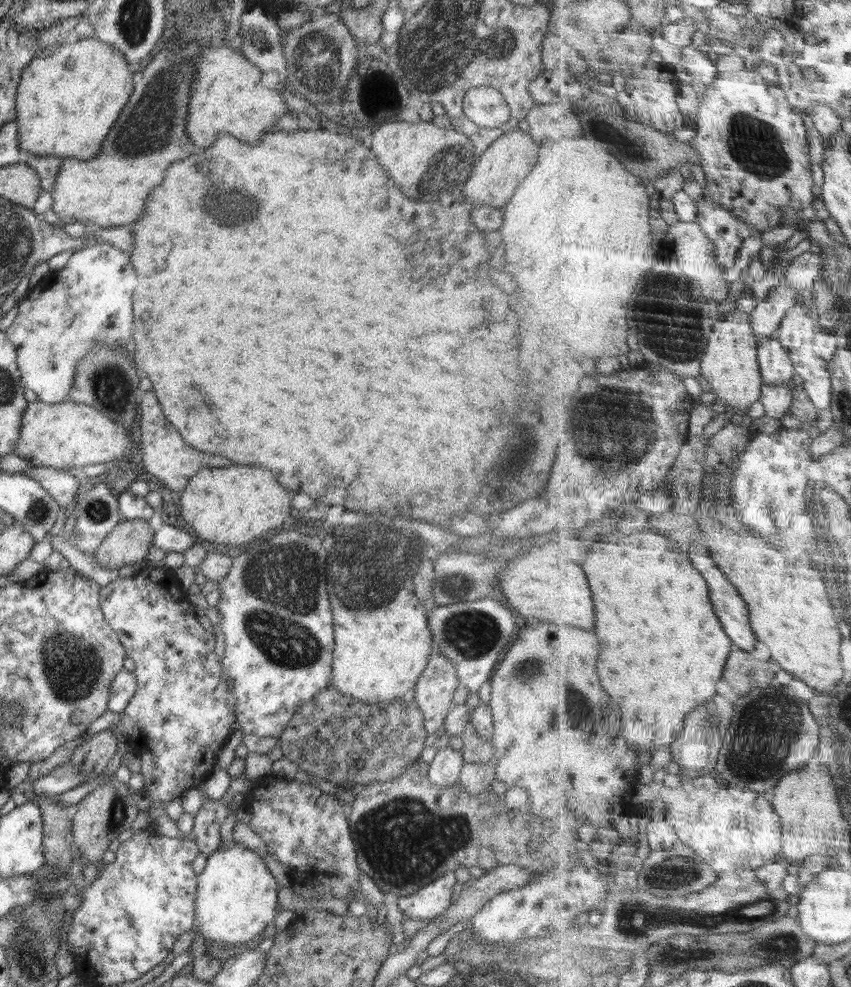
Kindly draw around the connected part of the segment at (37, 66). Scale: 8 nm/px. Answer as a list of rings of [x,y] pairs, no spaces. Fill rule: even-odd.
[[[95,36],[45,49],[43,54],[33,58],[23,68],[17,86],[15,124],[18,128],[18,147],[30,154],[56,156],[61,160],[70,157],[78,160],[94,158],[100,153],[106,134],[132,94],[136,78],[132,78],[132,72],[128,70],[130,66],[132,64],[117,48],[100,42]]]

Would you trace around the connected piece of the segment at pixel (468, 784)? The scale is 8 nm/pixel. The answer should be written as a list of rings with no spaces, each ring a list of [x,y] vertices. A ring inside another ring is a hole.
[[[492,757],[487,763],[464,764],[459,776],[459,784],[464,790],[477,797],[480,793],[492,789],[492,781],[498,776],[495,772],[497,758]]]

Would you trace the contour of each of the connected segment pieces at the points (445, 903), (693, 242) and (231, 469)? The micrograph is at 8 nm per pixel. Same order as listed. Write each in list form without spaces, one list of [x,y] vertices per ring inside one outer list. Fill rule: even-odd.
[[[448,871],[431,884],[408,896],[395,898],[395,901],[403,916],[417,920],[434,919],[451,905],[455,884],[454,872]]]
[[[680,221],[676,226],[672,226],[670,238],[672,236],[676,238],[676,248],[678,248],[676,254],[686,276],[695,280],[707,299],[713,299],[725,306],[732,290],[731,282],[725,277],[723,268],[718,264],[717,244],[708,236],[705,228],[698,221]]]
[[[228,466],[228,468],[202,468],[190,484],[184,488],[184,494],[180,497],[180,508],[184,520],[190,524],[191,532],[198,534],[202,540],[208,542],[220,542],[220,544],[234,544],[247,546],[250,540],[256,541],[262,534],[276,530],[284,524],[284,520],[290,516],[290,502],[292,492],[282,488],[270,470],[260,466]]]

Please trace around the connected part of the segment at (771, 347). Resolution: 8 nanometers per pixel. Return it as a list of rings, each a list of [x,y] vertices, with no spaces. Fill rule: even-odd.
[[[775,332],[771,339],[762,341],[759,347],[766,385],[783,385],[797,374],[790,349],[782,344],[780,337],[780,333]]]

